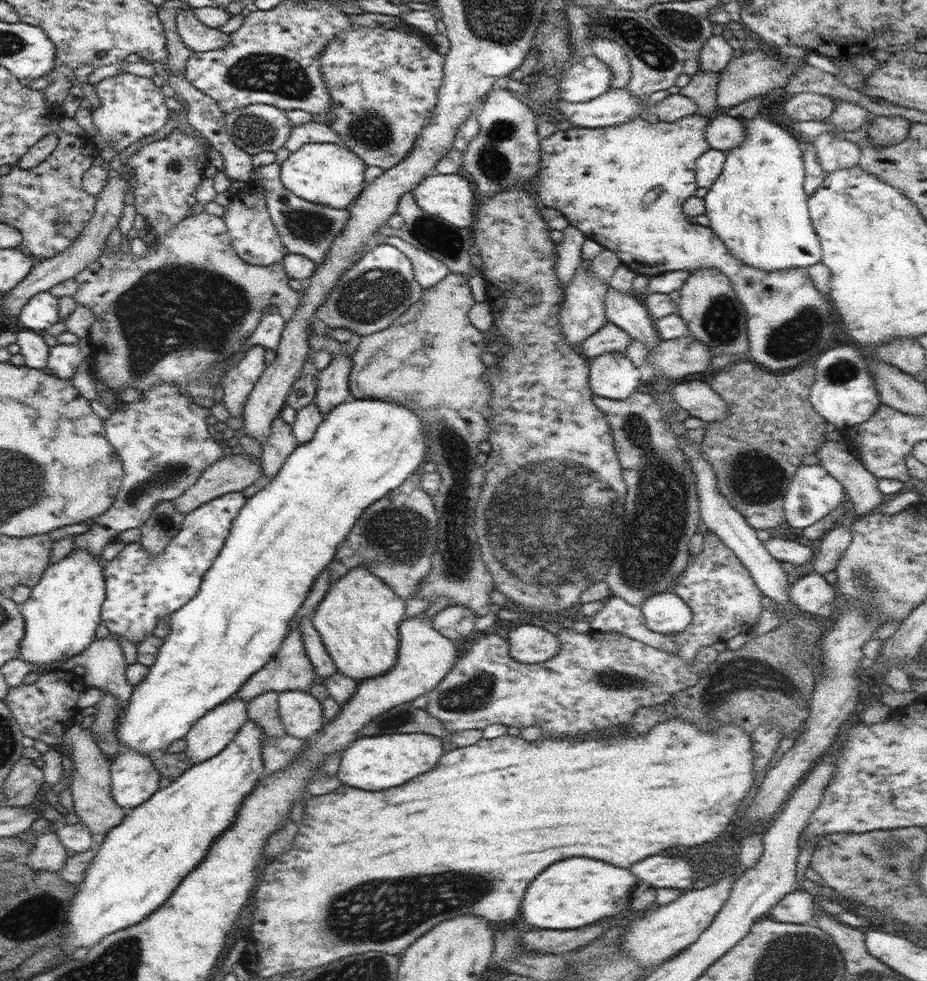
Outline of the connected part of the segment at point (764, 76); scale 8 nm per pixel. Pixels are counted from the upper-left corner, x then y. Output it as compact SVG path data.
M759 48L752 49L741 56L733 55L726 67L719 72L720 81L718 81L718 89L716 89L715 104L722 109L723 113L727 113L729 109L748 101L750 98L764 95L774 88L785 87L788 80L794 76L796 66L802 66L802 64L807 64L805 58L783 60L776 55L768 56Z

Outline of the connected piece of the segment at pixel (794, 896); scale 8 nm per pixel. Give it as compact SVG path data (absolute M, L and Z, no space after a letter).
M792 891L781 898L767 916L778 922L811 924L816 906L814 897L807 891Z

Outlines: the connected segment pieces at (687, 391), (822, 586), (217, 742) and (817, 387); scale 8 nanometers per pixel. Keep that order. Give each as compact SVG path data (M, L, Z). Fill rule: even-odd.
M691 380L676 385L672 393L676 405L686 409L691 416L700 418L705 423L724 420L730 414L728 403L714 392L710 384Z
M816 571L794 582L789 588L789 596L799 613L812 614L827 621L835 611L835 587L829 585L823 575Z
M234 695L202 715L185 737L184 753L192 759L192 764L216 756L238 735L249 720L246 704Z
M854 344L837 346L824 352L813 362L816 377L810 387L808 401L820 416L838 429L866 422L881 403L872 372L868 370L868 358L864 358L859 347Z

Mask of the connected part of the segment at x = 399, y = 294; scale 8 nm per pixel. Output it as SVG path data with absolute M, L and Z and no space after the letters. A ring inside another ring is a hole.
M390 244L372 245L346 273L338 279L328 297L316 310L316 319L328 329L347 328L360 336L388 328L422 297L424 289L413 274L411 260Z

